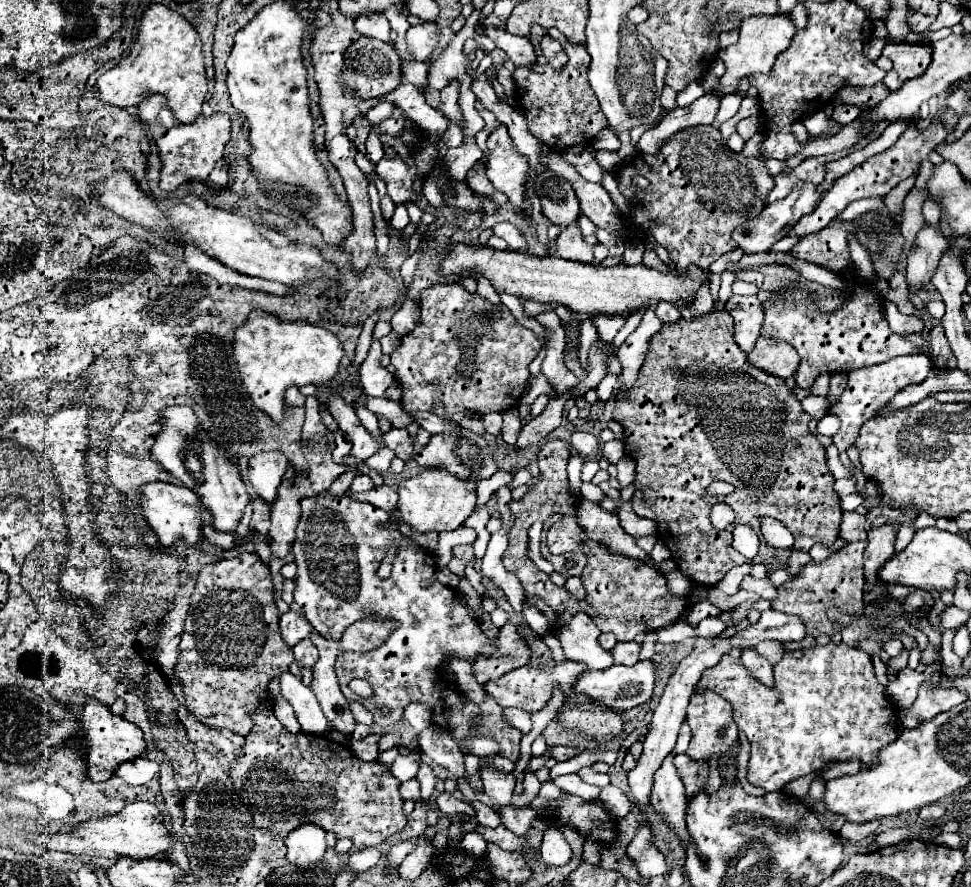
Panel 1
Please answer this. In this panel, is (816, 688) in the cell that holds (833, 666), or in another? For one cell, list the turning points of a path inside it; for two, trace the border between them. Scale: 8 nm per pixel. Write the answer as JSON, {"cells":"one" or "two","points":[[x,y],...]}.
{"cells":"one","points":[[826,678]]}

